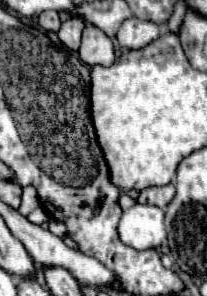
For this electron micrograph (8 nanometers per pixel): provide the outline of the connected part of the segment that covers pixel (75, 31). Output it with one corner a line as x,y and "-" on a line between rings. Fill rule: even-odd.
70,17
62,23
60,31
58,31
58,39
72,51
78,51
80,47
80,37
82,37
82,29
84,29
84,21
82,17

